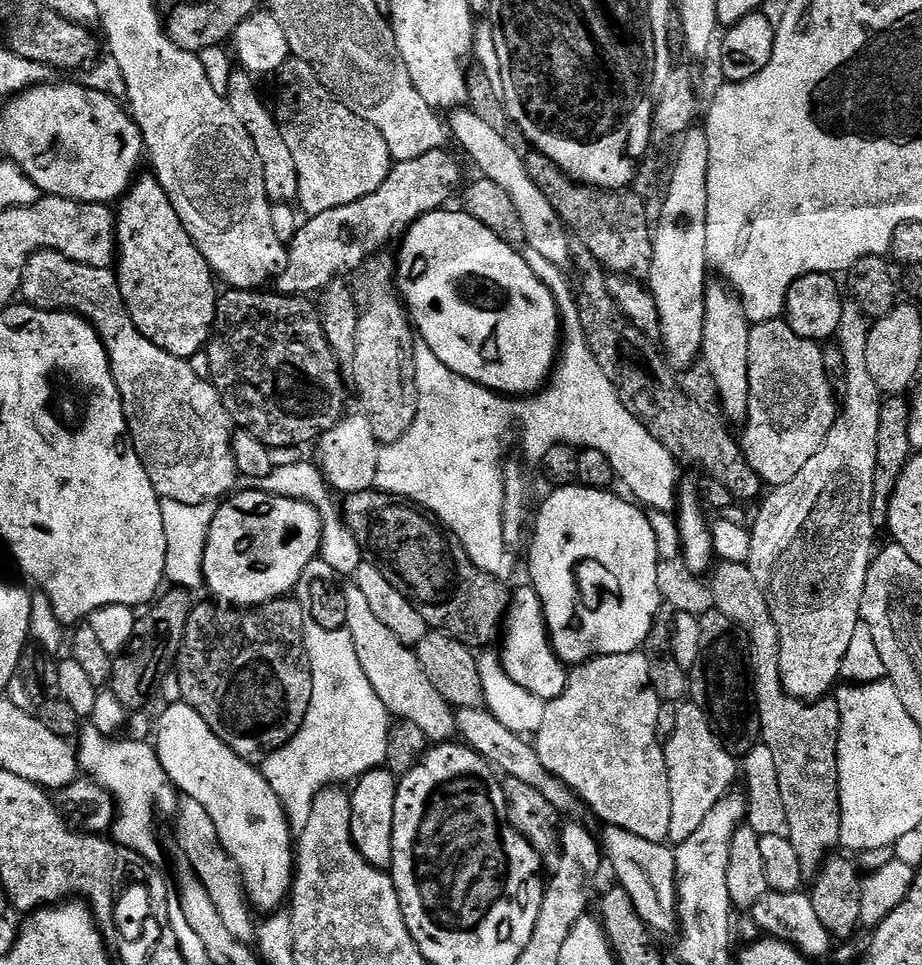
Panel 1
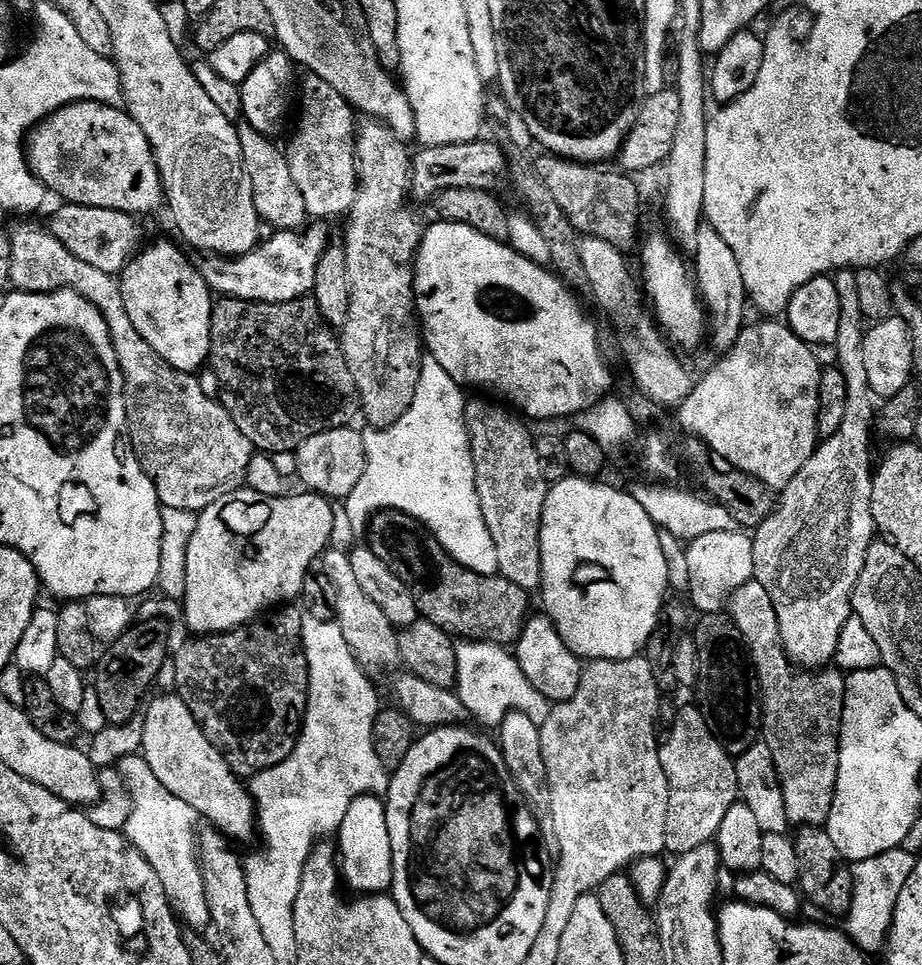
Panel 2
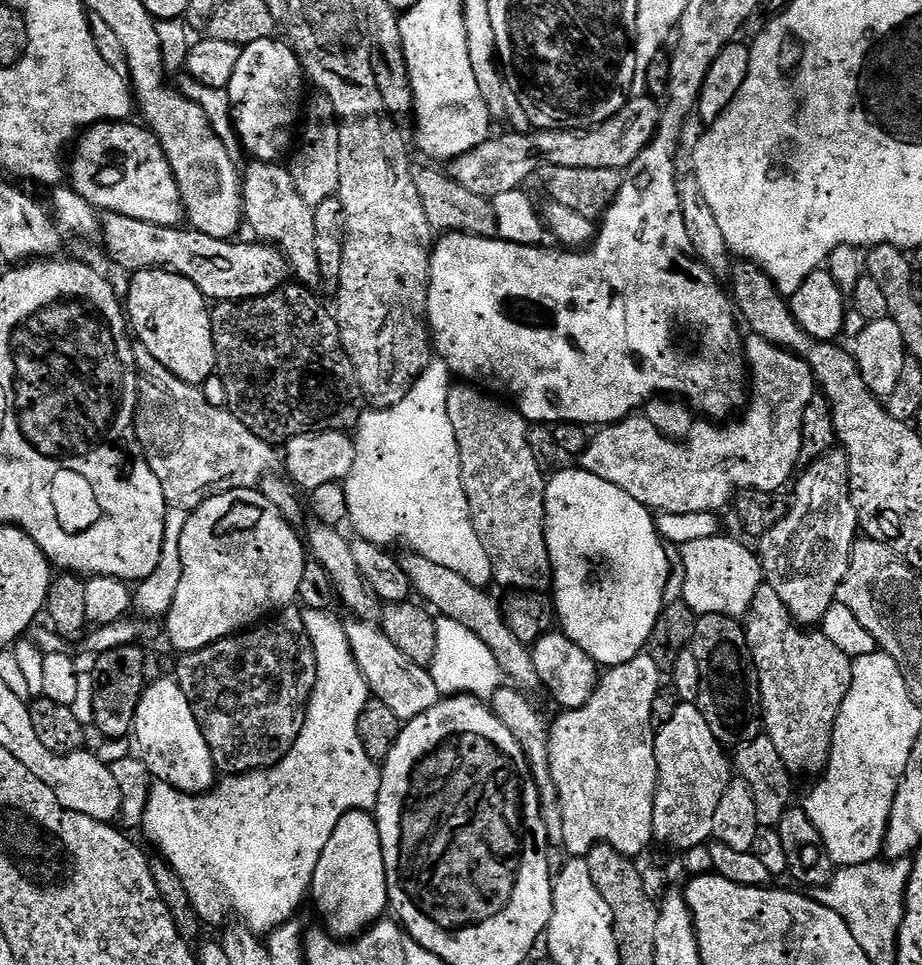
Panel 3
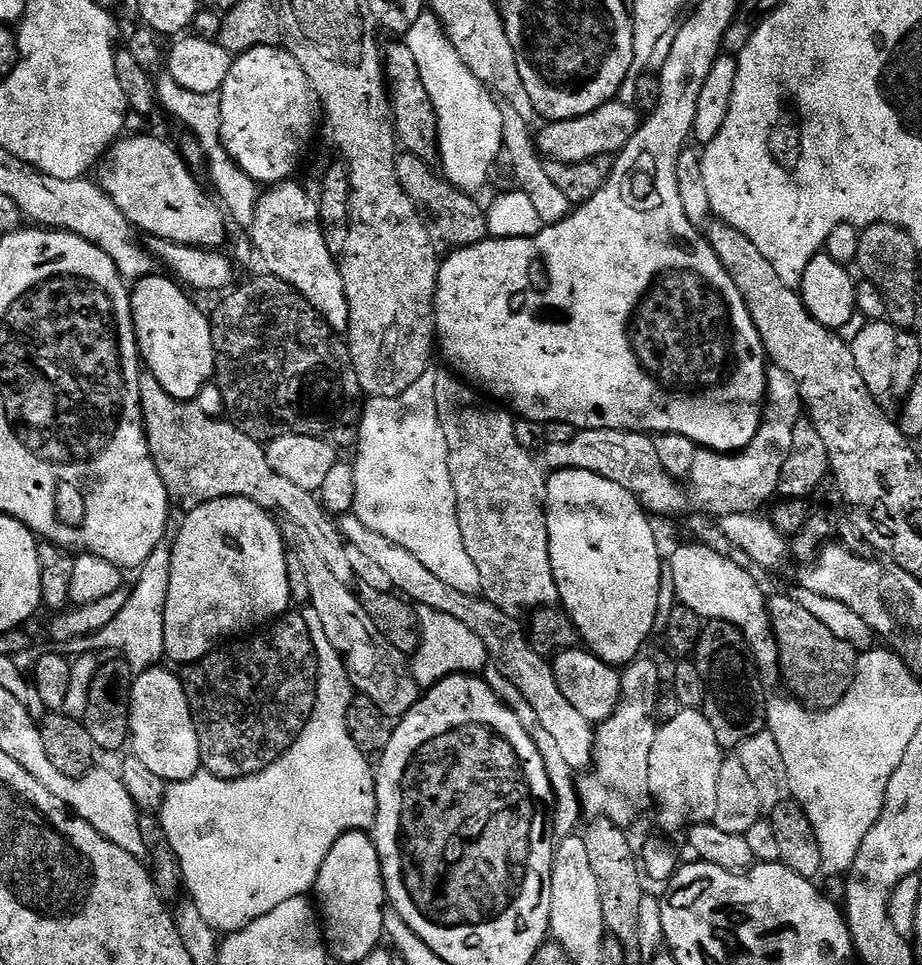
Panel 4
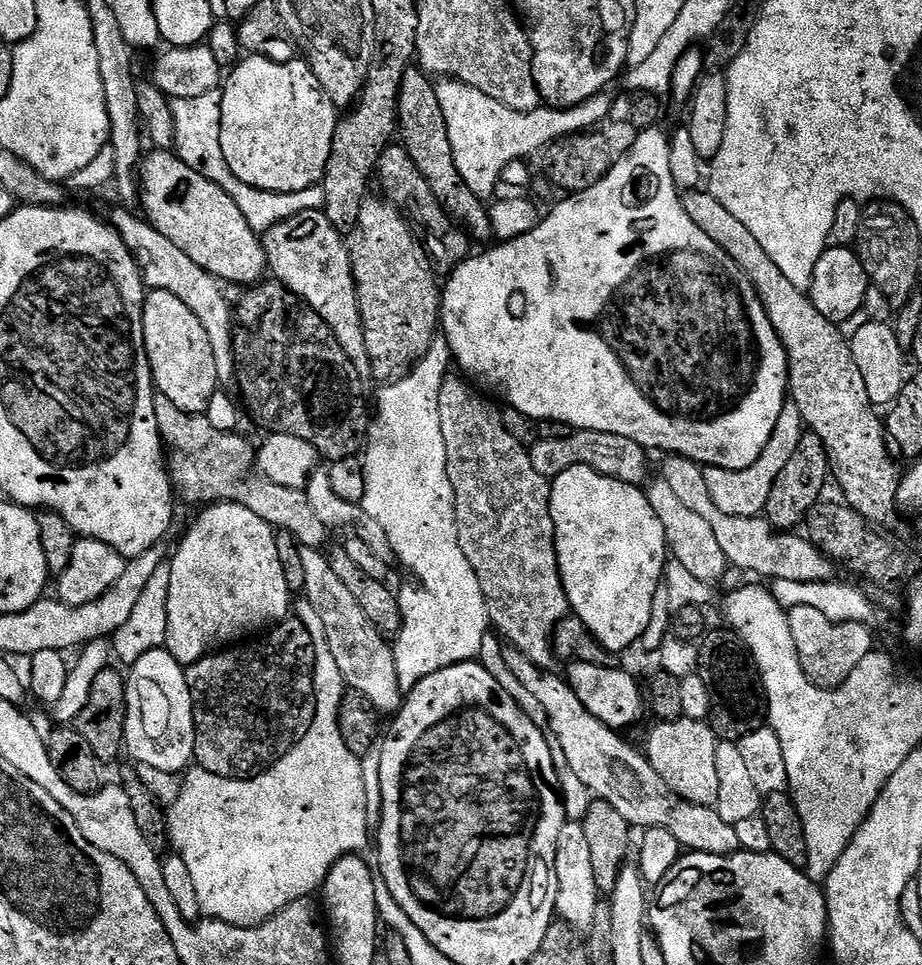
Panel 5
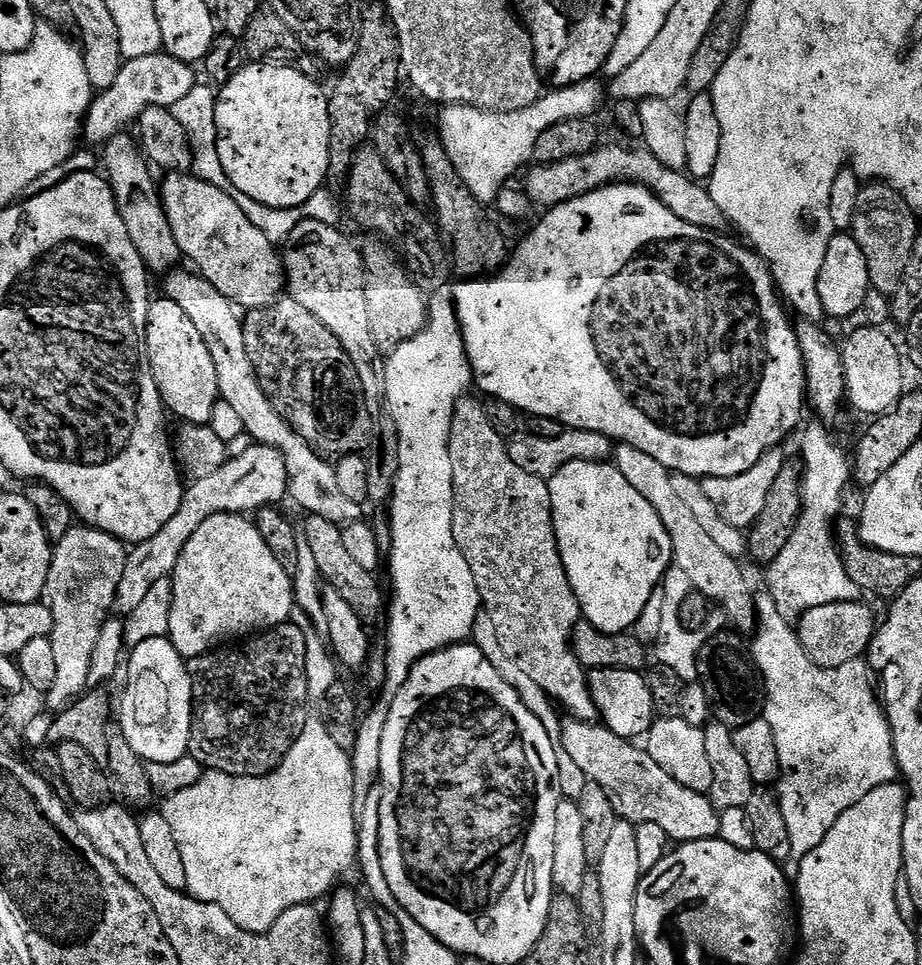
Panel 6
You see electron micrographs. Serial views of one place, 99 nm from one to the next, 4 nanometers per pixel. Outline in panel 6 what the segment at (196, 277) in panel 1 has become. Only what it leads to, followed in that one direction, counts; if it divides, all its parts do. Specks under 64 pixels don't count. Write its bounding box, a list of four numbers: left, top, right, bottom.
[146,298,220,425]

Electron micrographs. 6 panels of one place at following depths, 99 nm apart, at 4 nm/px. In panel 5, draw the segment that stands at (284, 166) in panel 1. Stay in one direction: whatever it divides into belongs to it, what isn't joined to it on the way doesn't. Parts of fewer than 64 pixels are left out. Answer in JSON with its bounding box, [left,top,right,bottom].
[262,210,372,381]

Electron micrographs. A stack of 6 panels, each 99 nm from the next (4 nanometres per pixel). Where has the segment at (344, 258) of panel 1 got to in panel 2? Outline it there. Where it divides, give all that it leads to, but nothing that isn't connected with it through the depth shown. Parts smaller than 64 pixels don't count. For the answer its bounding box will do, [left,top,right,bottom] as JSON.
[198,138,506,304]

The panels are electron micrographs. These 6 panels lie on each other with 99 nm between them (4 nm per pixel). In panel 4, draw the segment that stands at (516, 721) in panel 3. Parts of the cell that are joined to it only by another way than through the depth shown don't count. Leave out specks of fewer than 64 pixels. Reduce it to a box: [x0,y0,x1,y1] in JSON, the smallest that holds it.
[482,666,582,838]

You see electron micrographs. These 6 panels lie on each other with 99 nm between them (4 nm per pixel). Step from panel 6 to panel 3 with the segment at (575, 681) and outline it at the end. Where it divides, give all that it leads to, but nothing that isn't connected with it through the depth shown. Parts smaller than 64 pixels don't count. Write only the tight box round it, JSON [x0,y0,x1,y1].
[448,382,552,592]

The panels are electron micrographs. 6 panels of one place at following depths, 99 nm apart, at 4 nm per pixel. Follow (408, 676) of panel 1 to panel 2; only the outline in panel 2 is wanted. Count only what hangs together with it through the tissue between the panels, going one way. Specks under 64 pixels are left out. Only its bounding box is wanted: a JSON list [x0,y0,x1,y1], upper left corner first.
[322,550,400,674]

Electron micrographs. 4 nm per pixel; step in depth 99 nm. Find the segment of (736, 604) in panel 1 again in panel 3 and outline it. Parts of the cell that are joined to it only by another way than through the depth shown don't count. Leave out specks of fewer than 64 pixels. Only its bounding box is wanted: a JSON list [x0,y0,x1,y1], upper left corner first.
[746,582,853,777]

